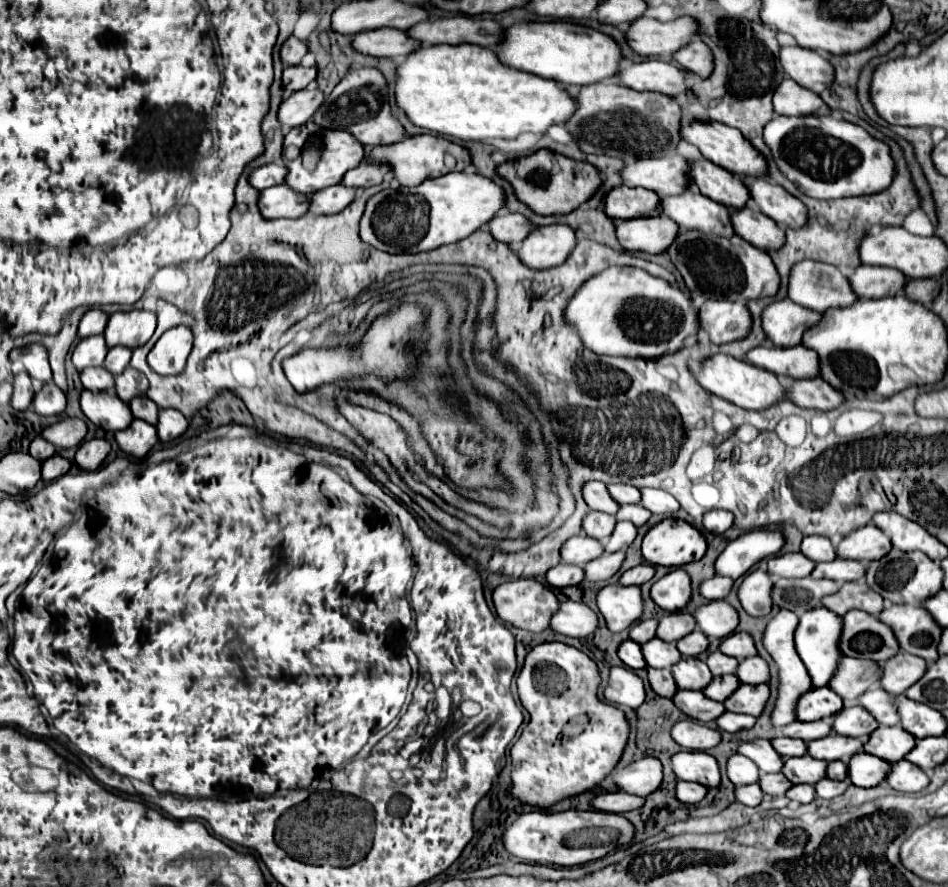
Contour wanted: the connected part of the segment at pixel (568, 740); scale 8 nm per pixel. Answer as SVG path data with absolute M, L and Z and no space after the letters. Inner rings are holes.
M551 641L541 643L527 653L525 665L517 677L517 687L519 699L523 707L529 711L531 721L511 749L513 757L511 795L515 799L537 807L549 807L565 797L573 797L593 789L603 777L607 777L607 773L613 771L625 749L629 725L623 711L597 699L597 685L599 685L597 665L575 647Z

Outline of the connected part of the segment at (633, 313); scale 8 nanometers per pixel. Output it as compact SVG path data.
M621 265L607 267L605 271L597 273L595 277L589 277L567 301L563 319L569 327L573 327L579 333L583 345L597 355L623 355L623 357L655 359L655 357L663 357L663 355L677 351L685 337L697 335L697 331L699 331L697 311L691 309L689 299L679 289L673 289L665 279L653 277L643 269L621 267Z

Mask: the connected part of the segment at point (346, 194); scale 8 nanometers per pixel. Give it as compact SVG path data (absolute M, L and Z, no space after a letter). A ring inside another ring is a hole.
M335 185L331 189L321 189L319 193L311 193L309 199L309 211L311 215L333 215L343 211L353 201L355 189L343 189L341 185Z

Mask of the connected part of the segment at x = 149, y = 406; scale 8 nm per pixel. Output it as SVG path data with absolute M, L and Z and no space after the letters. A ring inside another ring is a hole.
M139 395L135 399L129 401L129 407L131 407L131 413L135 419L143 419L147 421L149 425L157 425L157 413L159 413L159 407L145 395Z

